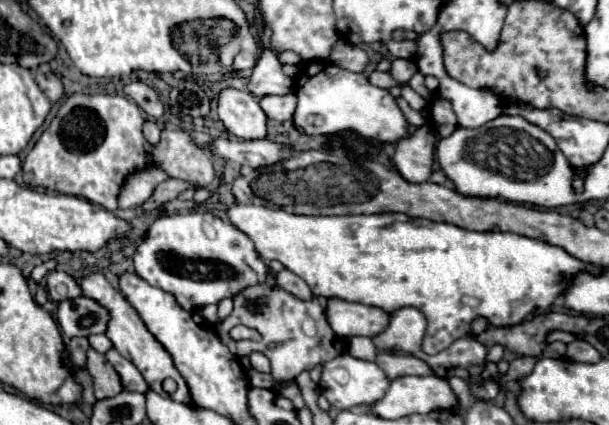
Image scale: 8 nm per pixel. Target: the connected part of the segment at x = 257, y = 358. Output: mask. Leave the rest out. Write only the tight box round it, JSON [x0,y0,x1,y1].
[248,352,270,372]

